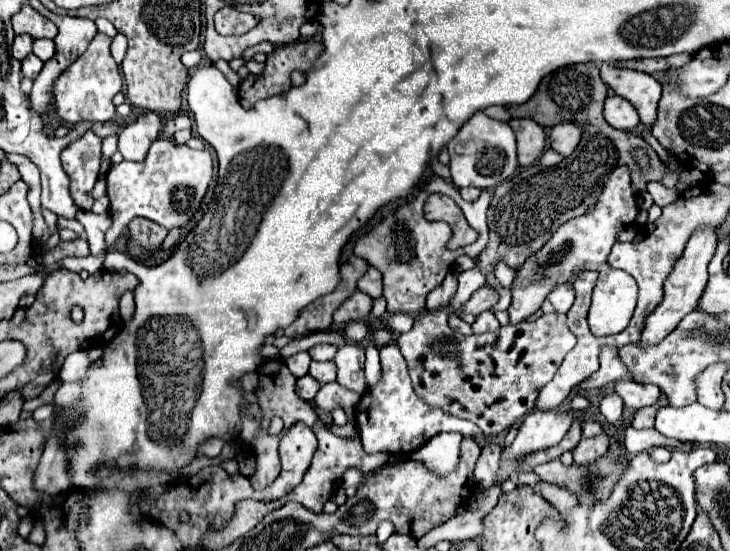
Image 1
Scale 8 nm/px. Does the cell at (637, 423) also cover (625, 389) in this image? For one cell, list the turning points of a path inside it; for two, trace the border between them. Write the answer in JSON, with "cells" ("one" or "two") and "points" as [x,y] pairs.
{"cells":"two","points":[[637,410],[647,406],[654,406],[654,403],[657,403],[659,401],[659,398],[661,398],[663,395]]}

